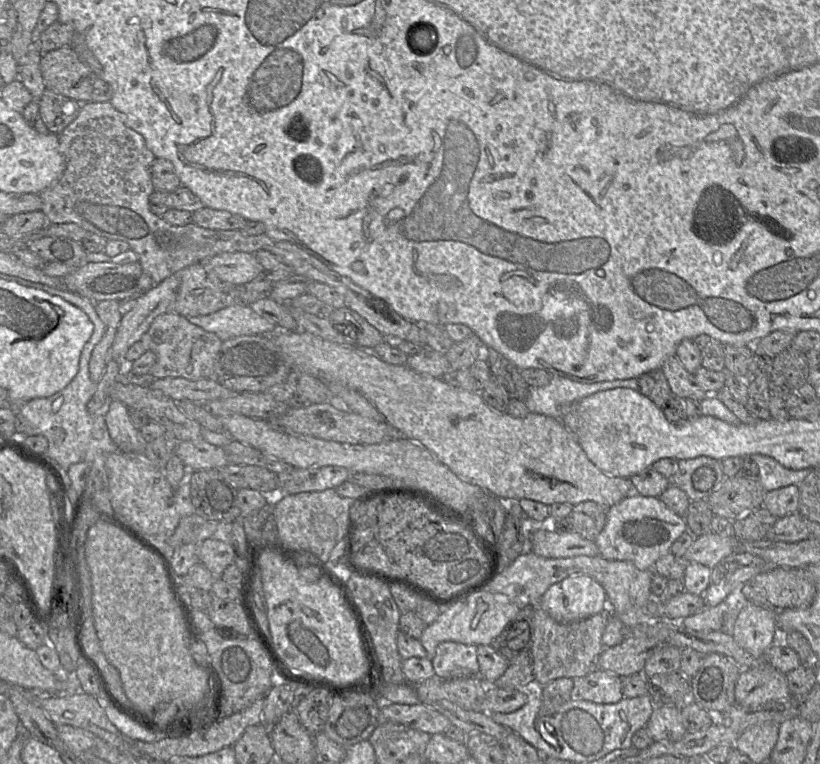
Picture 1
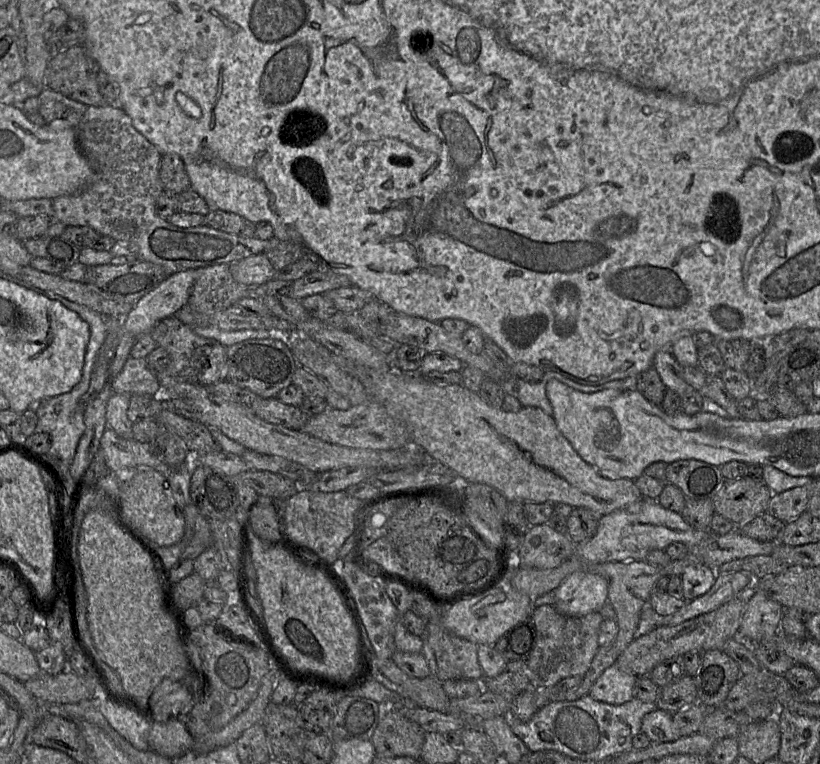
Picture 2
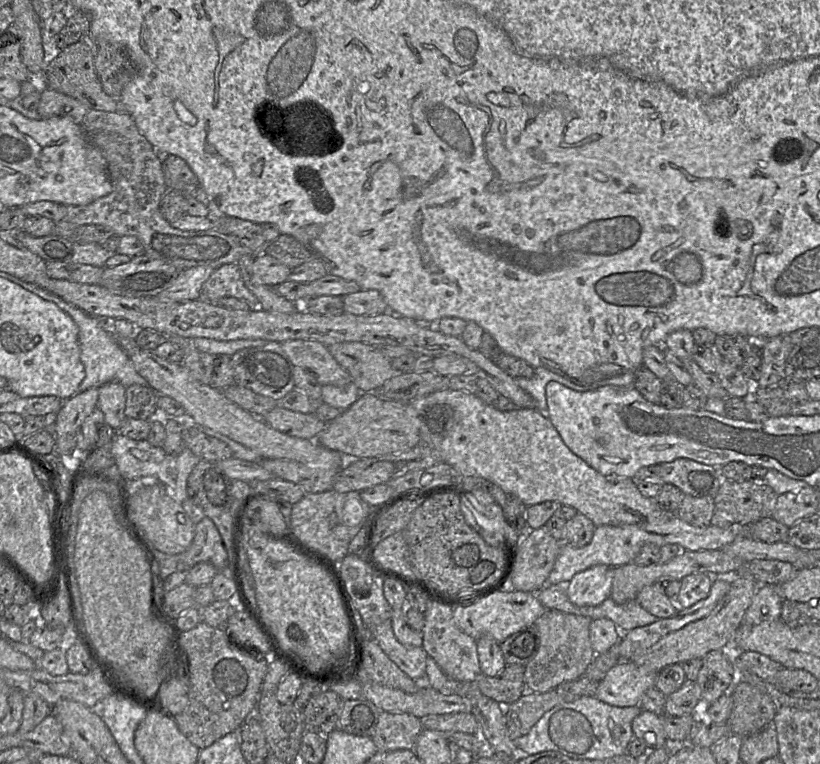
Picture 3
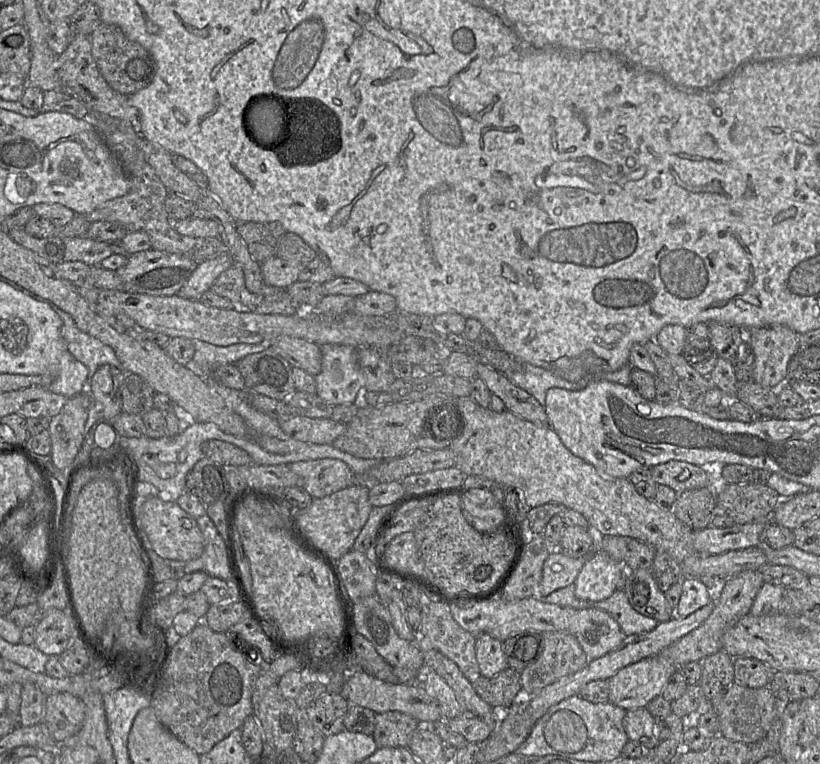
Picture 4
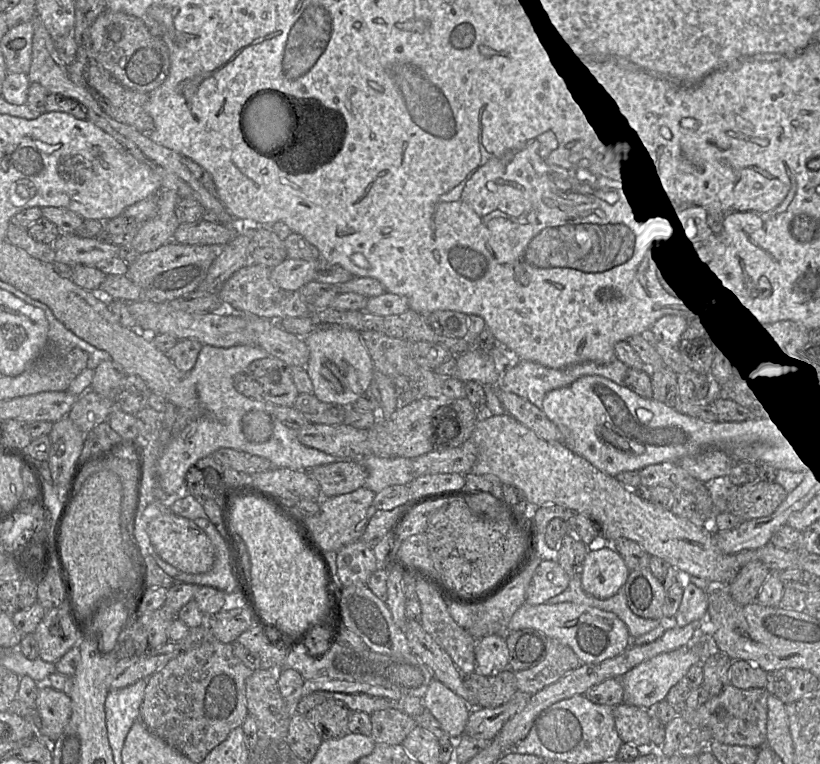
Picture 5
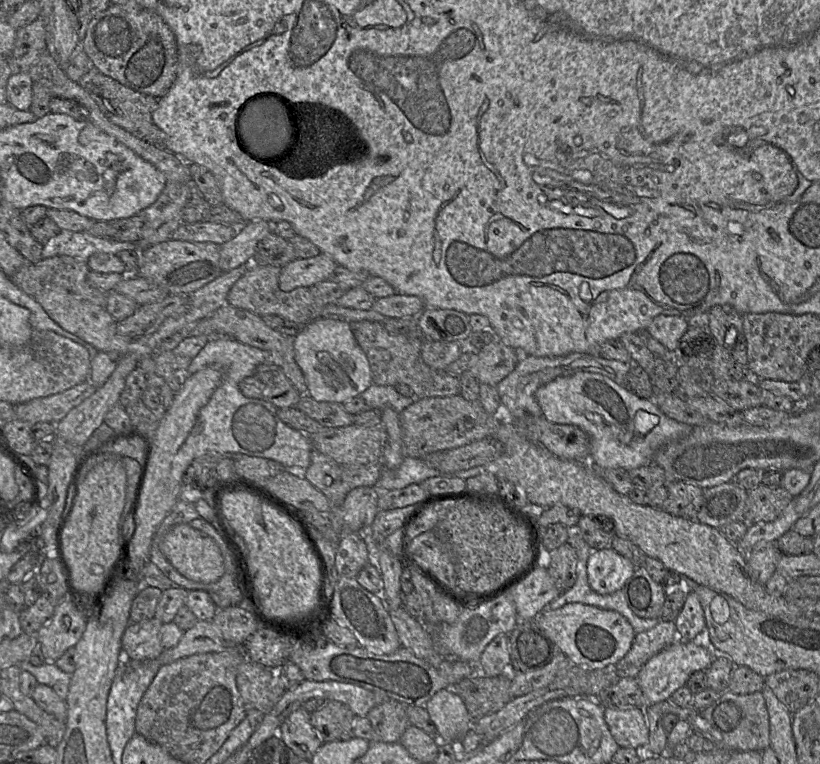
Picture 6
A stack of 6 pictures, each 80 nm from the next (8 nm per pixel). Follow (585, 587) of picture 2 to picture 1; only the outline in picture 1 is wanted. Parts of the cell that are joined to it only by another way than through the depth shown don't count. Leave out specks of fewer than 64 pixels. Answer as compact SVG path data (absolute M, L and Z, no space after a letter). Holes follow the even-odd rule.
M576 574L550 586L541 597L539 606L557 622L568 623L605 612L608 599L596 579Z

